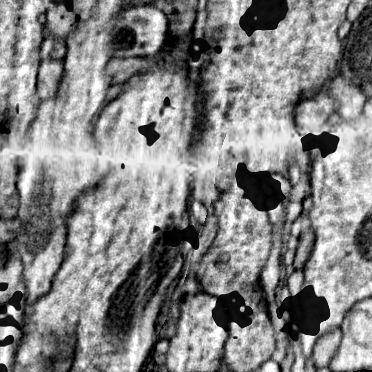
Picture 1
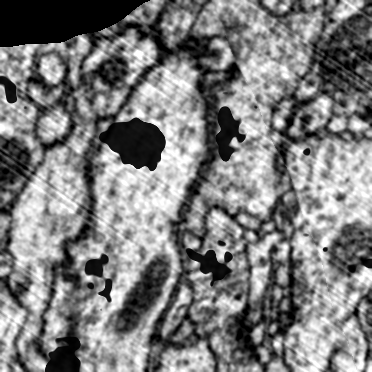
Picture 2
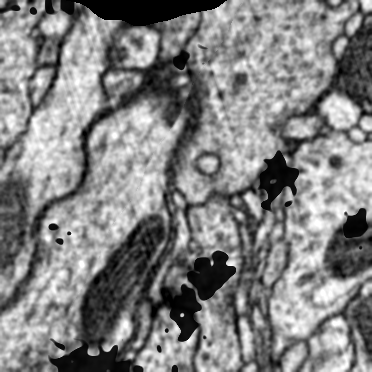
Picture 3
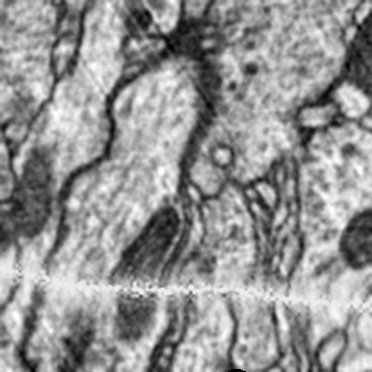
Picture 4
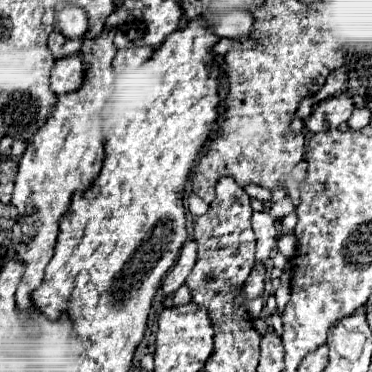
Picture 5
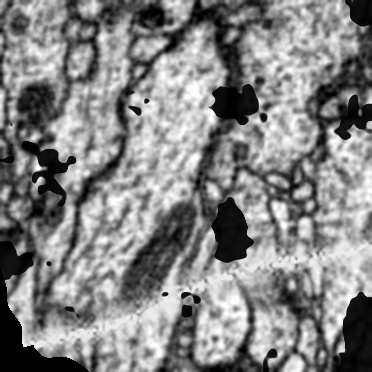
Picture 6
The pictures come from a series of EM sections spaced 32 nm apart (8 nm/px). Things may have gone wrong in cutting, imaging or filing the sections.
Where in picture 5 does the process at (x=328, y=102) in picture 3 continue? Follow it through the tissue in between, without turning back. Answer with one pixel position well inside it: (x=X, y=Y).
(x=361, y=119)

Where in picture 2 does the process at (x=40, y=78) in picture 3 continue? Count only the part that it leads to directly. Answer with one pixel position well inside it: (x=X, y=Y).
(x=52, y=127)

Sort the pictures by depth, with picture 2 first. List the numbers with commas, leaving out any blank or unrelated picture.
2, 5, 6, 1, 4, 3

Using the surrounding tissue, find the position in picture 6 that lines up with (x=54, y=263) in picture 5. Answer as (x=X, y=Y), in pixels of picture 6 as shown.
(x=72, y=253)

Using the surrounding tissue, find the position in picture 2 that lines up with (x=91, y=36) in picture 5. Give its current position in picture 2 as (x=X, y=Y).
(x=72, y=79)

